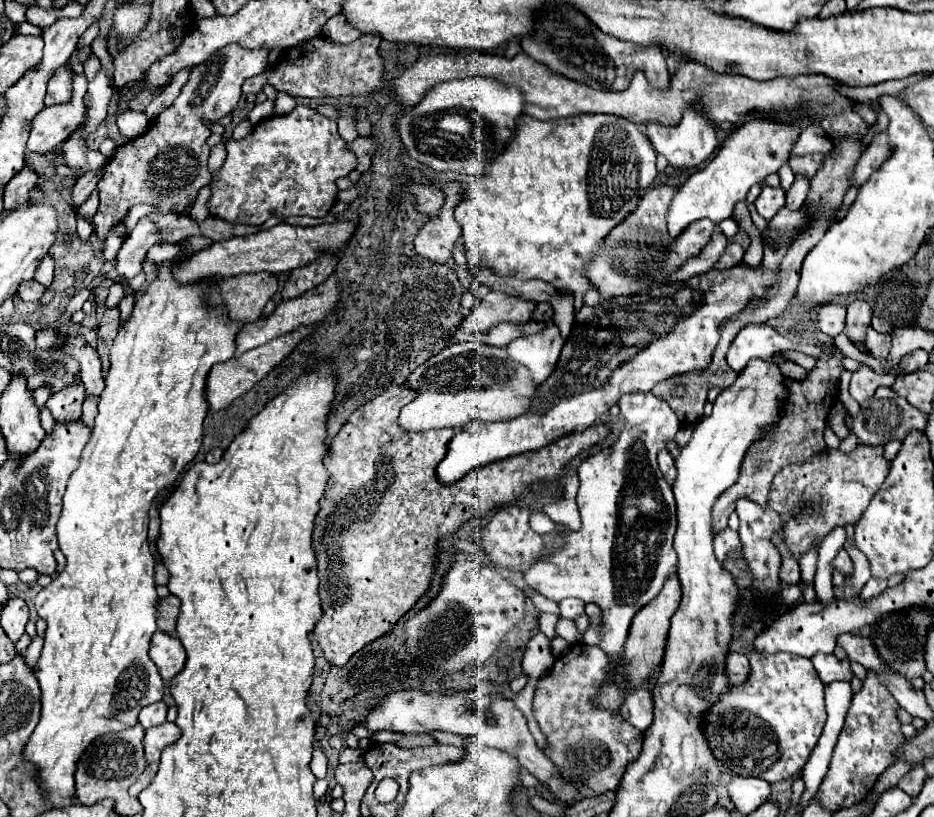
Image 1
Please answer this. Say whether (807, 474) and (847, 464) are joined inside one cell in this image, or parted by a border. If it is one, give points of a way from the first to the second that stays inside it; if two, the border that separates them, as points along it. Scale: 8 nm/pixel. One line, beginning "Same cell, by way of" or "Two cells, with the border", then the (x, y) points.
Same cell, by way of (826, 467)

